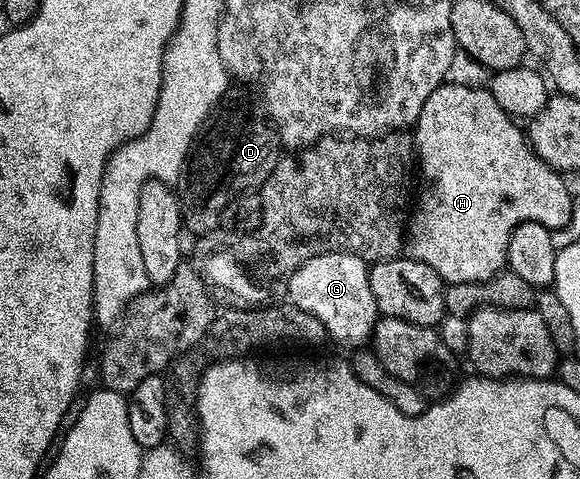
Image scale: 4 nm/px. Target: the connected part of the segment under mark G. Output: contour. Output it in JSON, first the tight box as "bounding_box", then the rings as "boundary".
{"bounding_box":[288,251,380,349],"boundary":[[[329,251],[326,255],[312,257],[306,263],[300,264],[288,275],[288,299],[295,307],[304,309],[304,313],[312,313],[320,325],[324,325],[327,336],[338,343],[347,343],[350,349],[358,349],[362,343],[374,334],[374,325],[380,318],[376,305],[376,297],[372,297],[370,288],[370,267],[366,260],[358,255],[349,255],[346,251]]]}

